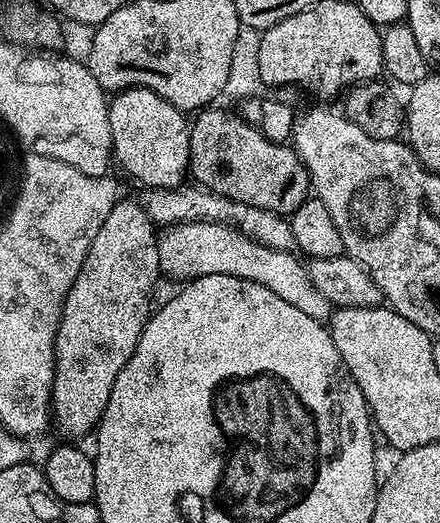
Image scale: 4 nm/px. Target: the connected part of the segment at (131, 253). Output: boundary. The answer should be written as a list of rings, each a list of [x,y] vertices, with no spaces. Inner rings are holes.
[[[120,199],[113,206],[113,210],[109,210],[105,222],[101,222],[101,230],[97,230],[97,238],[93,238],[93,242],[89,246],[89,254],[85,258],[85,262],[81,266],[81,270],[77,274],[77,278],[63,303],[63,313],[59,319],[59,329],[55,335],[55,377],[53,378],[53,390],[51,391],[51,415],[54,427],[59,427],[67,435],[64,437],[75,438],[71,436],[83,436],[86,432],[91,434],[96,431],[105,406],[109,406],[109,394],[113,394],[113,382],[117,382],[117,374],[121,374],[125,362],[129,362],[129,358],[133,358],[133,350],[137,350],[137,342],[141,338],[141,334],[145,330],[153,311],[151,287],[154,286],[155,279],[160,279],[161,276],[156,239],[156,225],[152,224],[151,219],[147,216],[147,211],[143,209],[142,203],[135,202],[135,204],[130,204],[129,201]]]

